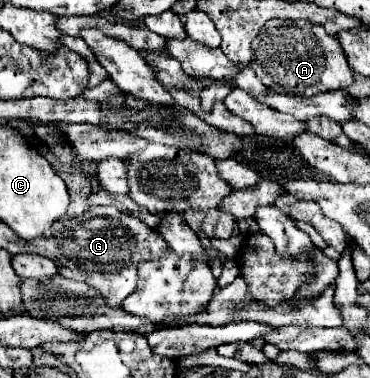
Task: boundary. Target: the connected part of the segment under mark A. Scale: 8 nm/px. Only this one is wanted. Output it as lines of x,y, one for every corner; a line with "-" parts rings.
268,20
252,42
252,68
270,90
298,96
342,90
354,82
354,72
344,60
338,36
328,36
324,28
312,24
310,20

